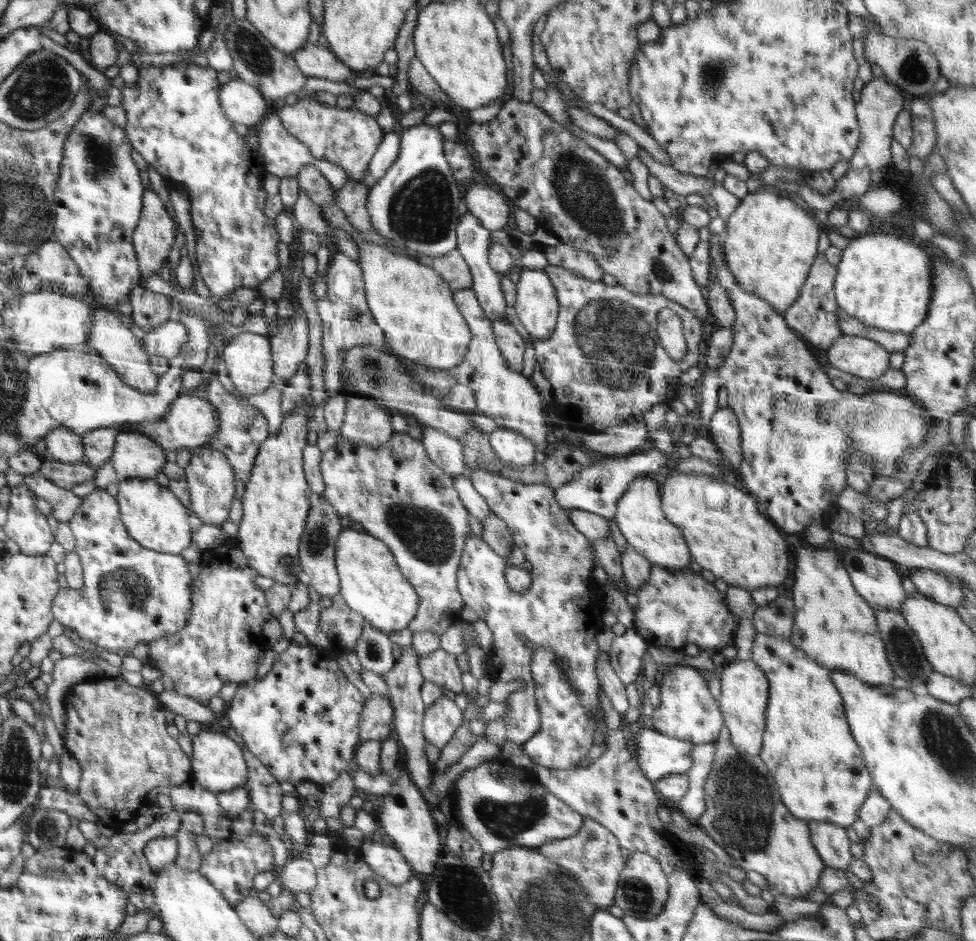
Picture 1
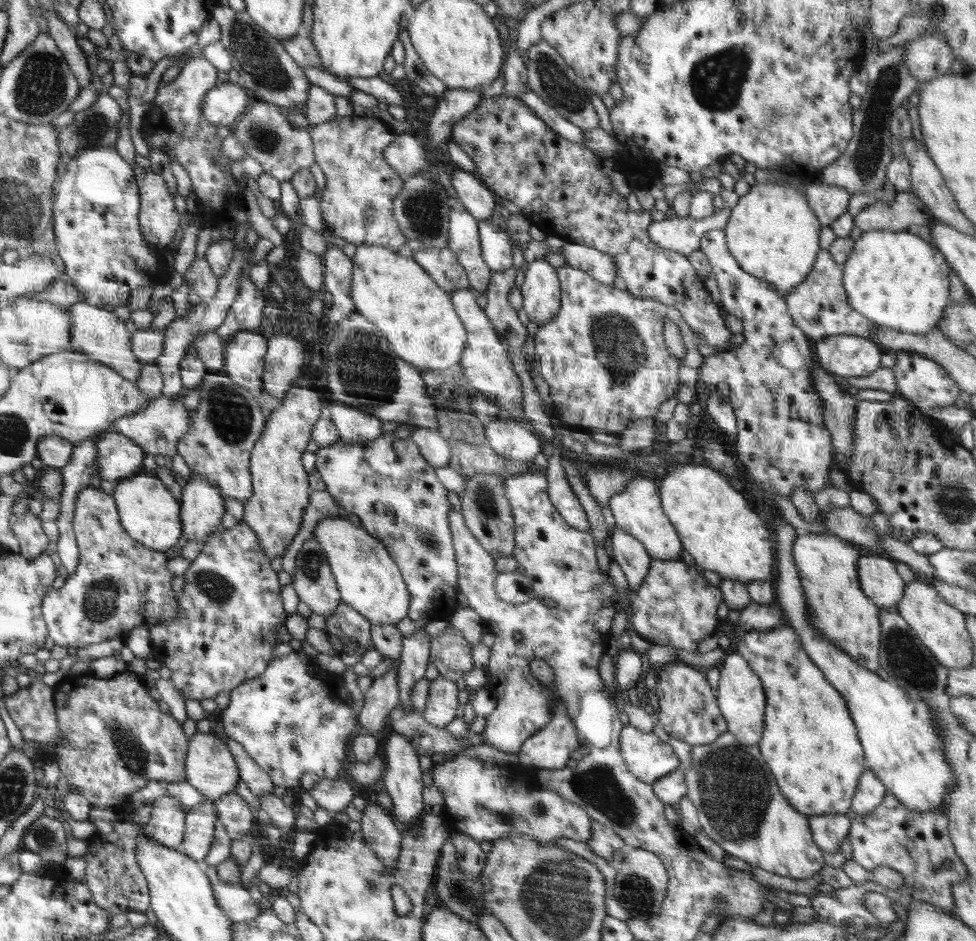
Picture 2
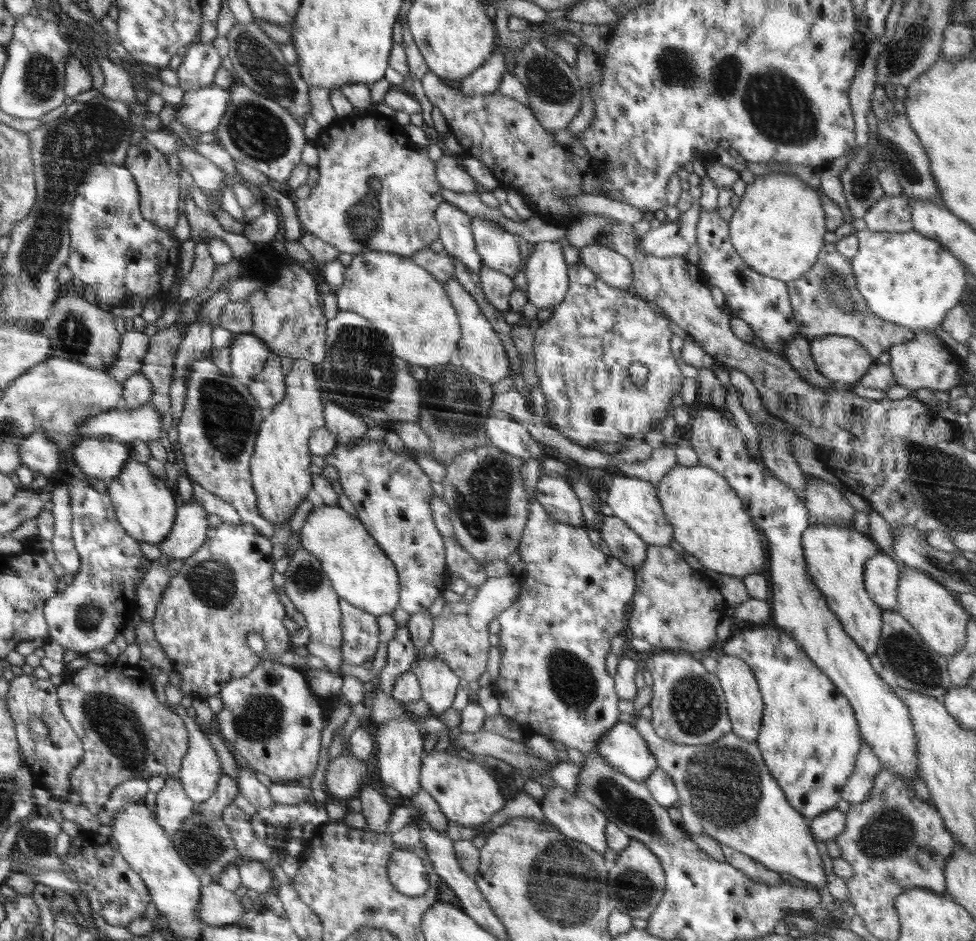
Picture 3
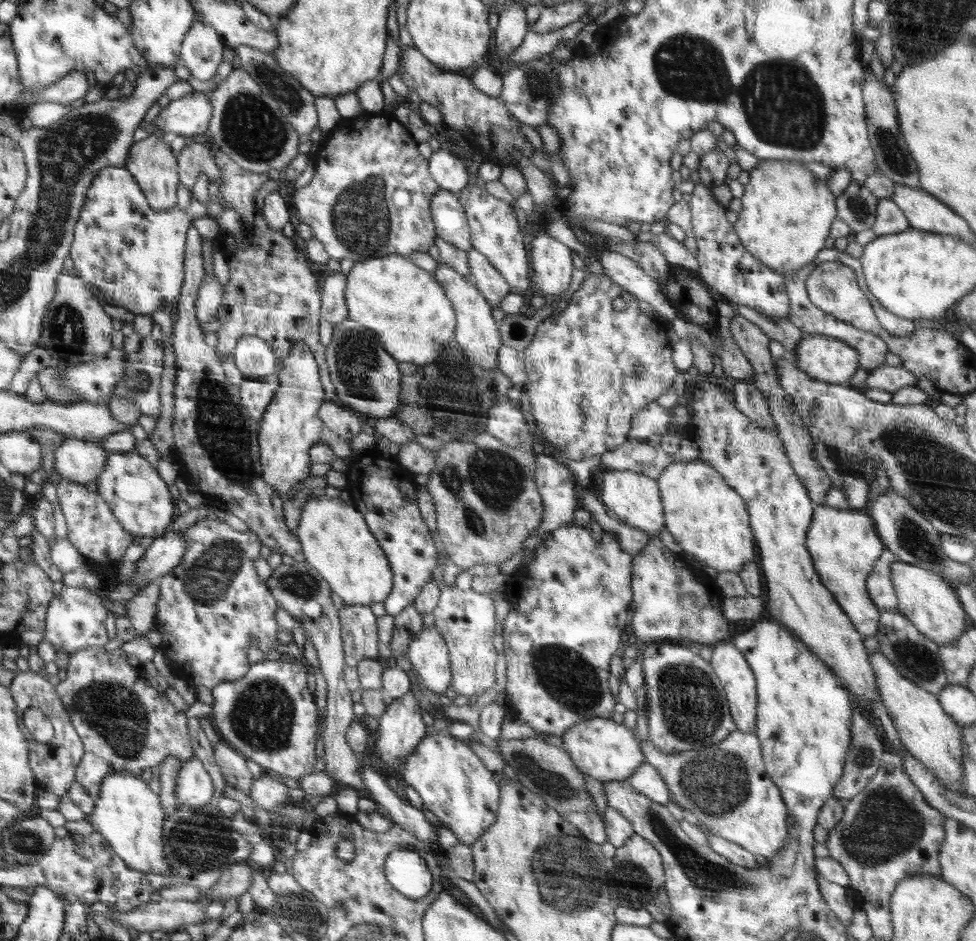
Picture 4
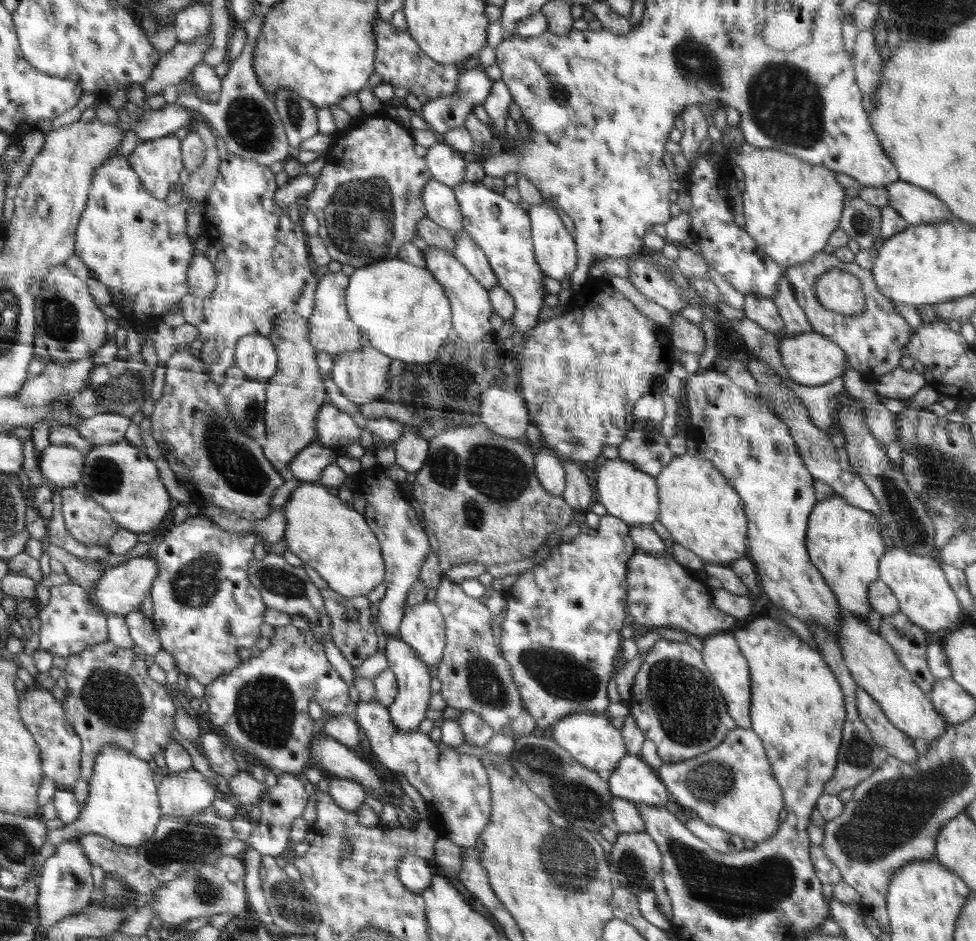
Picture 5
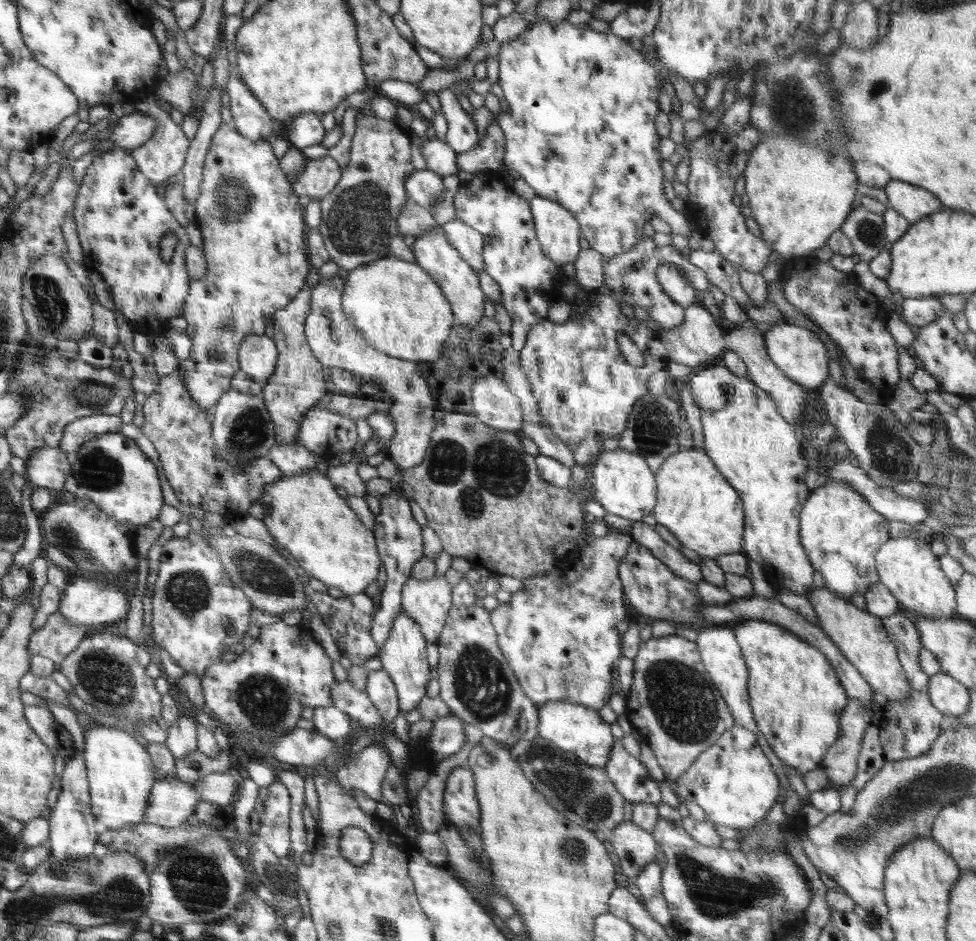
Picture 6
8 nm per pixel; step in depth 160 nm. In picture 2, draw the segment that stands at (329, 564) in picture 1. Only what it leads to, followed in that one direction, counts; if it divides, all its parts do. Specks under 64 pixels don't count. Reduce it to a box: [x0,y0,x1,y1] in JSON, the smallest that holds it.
[290,535,342,618]

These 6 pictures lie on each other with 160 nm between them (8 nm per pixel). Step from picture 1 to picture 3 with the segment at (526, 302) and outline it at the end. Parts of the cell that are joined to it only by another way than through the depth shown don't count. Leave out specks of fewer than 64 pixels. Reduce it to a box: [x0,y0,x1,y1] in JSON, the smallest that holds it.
[526,242,568,309]

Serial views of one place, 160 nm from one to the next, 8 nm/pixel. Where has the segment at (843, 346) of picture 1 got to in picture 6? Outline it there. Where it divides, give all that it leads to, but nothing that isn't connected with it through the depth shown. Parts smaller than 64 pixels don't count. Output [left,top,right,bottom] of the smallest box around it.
[764,322,829,390]

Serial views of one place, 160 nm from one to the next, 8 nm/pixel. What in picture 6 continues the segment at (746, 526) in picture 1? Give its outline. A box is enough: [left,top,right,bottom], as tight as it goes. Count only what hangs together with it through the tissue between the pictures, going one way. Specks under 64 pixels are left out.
[651,448,745,560]

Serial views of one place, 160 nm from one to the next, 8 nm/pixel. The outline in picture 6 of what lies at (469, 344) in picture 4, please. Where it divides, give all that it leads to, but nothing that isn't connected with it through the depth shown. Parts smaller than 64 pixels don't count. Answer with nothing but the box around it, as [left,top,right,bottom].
[412,225,485,328]

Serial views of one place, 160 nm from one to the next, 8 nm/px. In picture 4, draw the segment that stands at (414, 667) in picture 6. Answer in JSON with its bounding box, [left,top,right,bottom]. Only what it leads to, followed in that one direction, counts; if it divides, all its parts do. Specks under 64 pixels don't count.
[376,692,426,772]

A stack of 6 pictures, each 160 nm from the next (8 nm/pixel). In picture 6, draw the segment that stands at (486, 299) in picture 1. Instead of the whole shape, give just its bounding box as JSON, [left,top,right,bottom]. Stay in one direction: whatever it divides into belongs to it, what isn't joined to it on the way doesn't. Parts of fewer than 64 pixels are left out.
[405,169,444,210]

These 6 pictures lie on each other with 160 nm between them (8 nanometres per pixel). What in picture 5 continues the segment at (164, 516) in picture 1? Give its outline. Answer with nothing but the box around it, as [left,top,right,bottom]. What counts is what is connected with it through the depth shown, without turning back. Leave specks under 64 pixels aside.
[81,440,170,533]

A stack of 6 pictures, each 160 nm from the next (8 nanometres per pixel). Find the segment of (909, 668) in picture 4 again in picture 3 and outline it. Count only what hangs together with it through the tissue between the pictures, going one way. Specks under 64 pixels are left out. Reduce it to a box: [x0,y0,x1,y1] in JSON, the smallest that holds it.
[875,609,957,701]

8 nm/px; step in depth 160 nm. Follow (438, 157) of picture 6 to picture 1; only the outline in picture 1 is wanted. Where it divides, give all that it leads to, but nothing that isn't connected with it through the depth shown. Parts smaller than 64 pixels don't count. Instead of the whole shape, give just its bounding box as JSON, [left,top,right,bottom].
[463,184,510,231]

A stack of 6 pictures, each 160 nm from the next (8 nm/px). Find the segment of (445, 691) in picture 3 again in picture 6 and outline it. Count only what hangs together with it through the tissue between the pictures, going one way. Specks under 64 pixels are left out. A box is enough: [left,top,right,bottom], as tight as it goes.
[401,576,453,644]

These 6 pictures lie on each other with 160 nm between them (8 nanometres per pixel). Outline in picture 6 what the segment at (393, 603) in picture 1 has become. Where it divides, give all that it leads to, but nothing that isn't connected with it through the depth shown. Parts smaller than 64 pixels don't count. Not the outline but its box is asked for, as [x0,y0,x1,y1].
[257,469,381,595]

